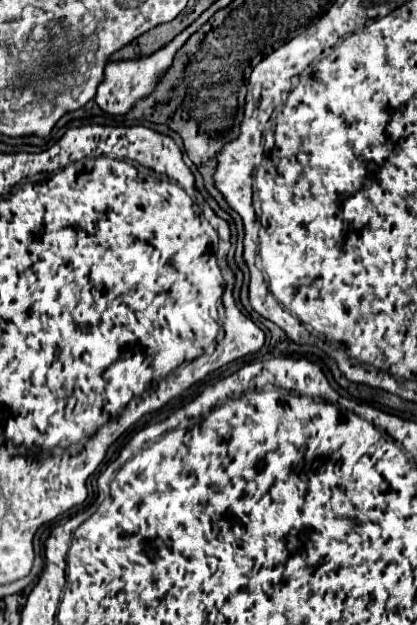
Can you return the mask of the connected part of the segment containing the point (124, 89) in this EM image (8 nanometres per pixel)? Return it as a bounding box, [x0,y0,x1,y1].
[95,23,195,115]

